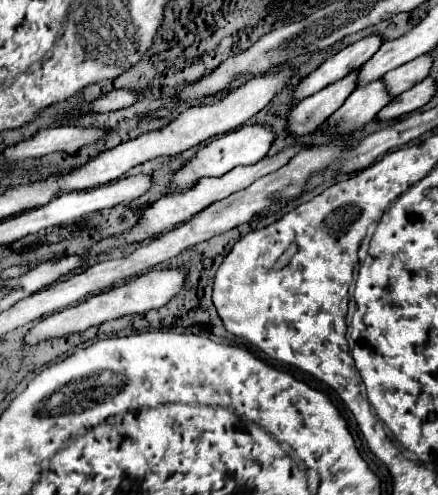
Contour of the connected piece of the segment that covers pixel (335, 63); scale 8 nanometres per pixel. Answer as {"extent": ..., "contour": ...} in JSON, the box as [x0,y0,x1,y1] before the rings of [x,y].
{"extent":[294,32,384,100],"contour":[[[372,32],[364,38],[360,38],[358,42],[346,46],[344,50],[340,50],[338,54],[330,56],[318,70],[314,70],[308,78],[304,78],[296,90],[294,90],[294,98],[302,100],[318,90],[322,90],[324,86],[344,78],[344,74],[360,68],[366,64],[366,60],[382,46],[384,38],[380,32]]]}

